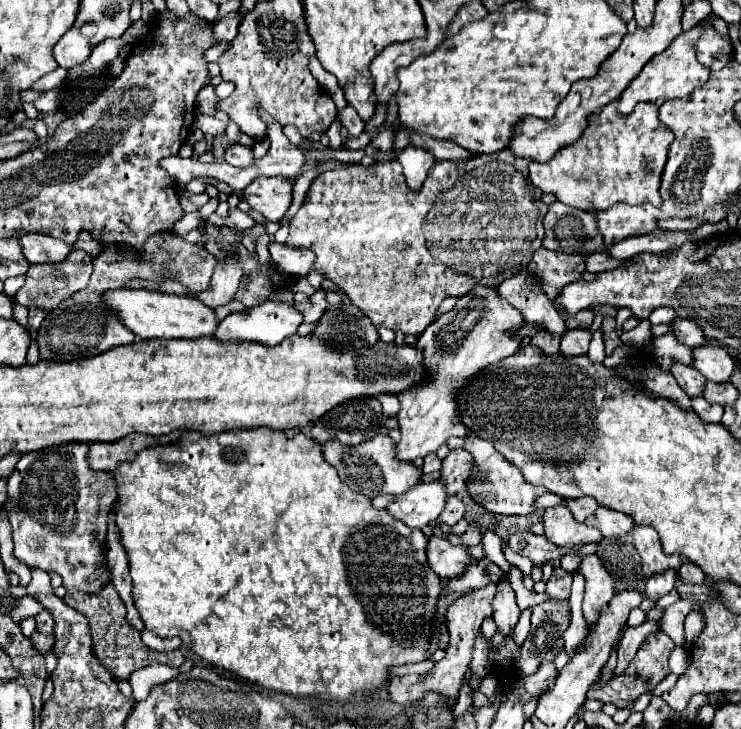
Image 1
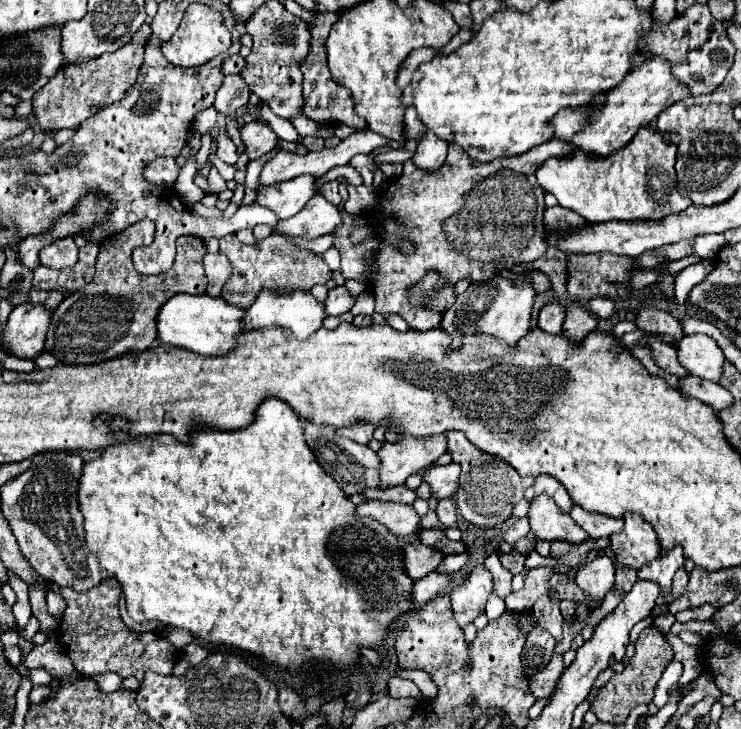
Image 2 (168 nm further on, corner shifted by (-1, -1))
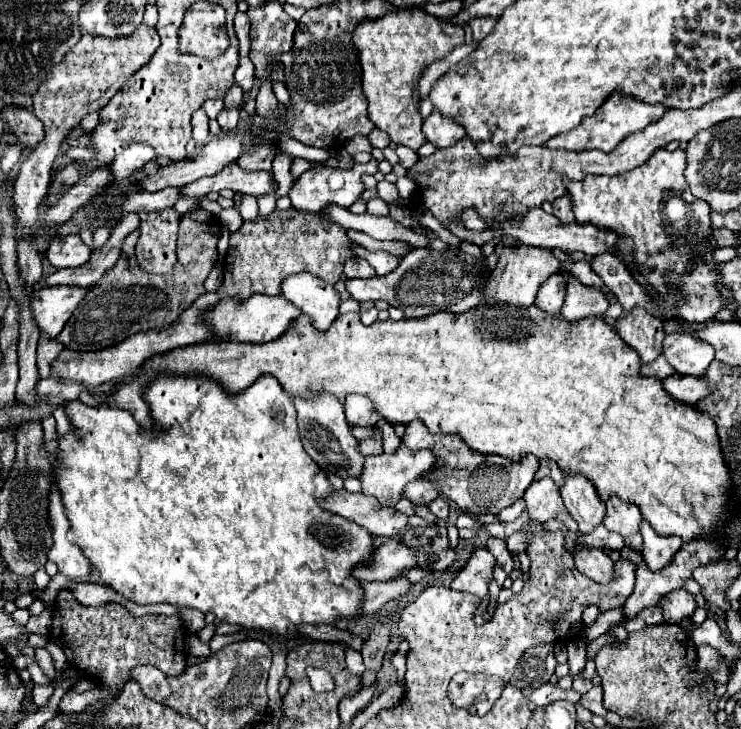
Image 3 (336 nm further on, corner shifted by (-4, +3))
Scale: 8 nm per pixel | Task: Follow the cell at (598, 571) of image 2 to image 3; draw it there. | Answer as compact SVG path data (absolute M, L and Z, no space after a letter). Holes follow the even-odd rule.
M578 546L576 556L574 556L574 564L584 576L594 580L596 584L606 584L614 576L614 562L600 548Z

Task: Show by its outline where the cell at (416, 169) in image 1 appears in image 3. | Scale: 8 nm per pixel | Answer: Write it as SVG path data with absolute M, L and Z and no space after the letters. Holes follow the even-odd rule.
M436 110L422 124L422 132L426 134L426 140L430 144L434 144L438 150L450 148L452 144L456 144L456 140L464 138L464 134L466 134L460 124L456 124L454 120L442 118Z

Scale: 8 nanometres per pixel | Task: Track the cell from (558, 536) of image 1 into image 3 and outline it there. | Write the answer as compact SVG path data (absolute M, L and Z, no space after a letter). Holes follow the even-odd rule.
M542 478L538 482L532 482L528 490L524 492L526 510L534 522L546 522L546 520L560 520L566 524L570 532L578 532L576 520L564 512L564 502L560 500L560 490L552 482L552 478Z

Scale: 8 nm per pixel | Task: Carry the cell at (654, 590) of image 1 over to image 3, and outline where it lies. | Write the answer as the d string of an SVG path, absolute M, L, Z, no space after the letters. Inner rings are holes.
M646 520L642 522L640 532L642 532L642 538L644 538L642 558L648 566L648 570L660 572L662 568L666 568L670 564L672 556L680 550L682 540L678 536L658 536Z

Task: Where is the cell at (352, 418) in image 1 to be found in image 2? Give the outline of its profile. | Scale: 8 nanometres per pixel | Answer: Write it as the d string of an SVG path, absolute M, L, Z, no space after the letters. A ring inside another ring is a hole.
M353 424L353 428L339 428L337 434L345 436L349 440L355 440L359 444L367 444L373 438L373 424Z

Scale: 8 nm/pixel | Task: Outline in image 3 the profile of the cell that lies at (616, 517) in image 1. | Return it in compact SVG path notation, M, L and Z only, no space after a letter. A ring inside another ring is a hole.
M568 476L560 492L566 504L566 510L578 522L578 530L582 534L592 532L598 524L602 524L606 506L598 498L592 482L588 482L582 476L572 476L572 478Z

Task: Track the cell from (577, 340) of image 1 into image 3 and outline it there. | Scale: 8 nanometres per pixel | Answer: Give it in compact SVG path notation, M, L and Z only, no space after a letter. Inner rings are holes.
M570 280L566 288L566 300L562 306L562 318L568 322L576 322L586 316L602 316L608 310L606 296L592 288L584 286L578 280Z

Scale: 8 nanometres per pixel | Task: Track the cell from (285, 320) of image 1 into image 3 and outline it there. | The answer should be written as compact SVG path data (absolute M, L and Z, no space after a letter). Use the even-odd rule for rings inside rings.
M308 272L288 276L282 282L280 294L304 316L308 316L316 330L326 330L338 316L340 298L332 284L324 284Z

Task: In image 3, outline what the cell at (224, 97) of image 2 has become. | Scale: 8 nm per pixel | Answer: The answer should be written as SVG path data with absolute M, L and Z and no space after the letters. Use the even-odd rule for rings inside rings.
M242 58L240 66L236 68L234 78L236 78L236 84L242 88L242 92L248 94L254 86L254 64L248 58Z

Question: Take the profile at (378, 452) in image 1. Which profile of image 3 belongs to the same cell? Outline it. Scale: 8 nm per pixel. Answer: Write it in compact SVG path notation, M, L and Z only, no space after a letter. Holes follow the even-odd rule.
M322 394L316 400L304 400L304 398L294 398L294 406L298 412L298 428L300 428L300 438L304 444L304 450L310 454L310 458L326 472L336 472L342 478L360 478L360 472L364 468L364 454L358 448L358 440L354 438L342 404L330 396Z

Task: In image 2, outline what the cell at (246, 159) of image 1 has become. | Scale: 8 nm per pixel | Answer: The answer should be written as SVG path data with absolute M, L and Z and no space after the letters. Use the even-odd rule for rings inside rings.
M219 132L219 134L215 136L215 146L217 146L215 154L217 154L223 162L227 162L227 164L235 164L235 162L237 162L235 144L231 142L231 138L229 138L225 132Z

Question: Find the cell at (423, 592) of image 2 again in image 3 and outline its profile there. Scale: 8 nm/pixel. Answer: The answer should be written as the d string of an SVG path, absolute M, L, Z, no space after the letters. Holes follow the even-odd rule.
M396 578L388 582L362 582L364 586L364 606L362 606L362 616L374 614L380 608L384 608L390 600L402 598L410 592L412 582L408 578Z

